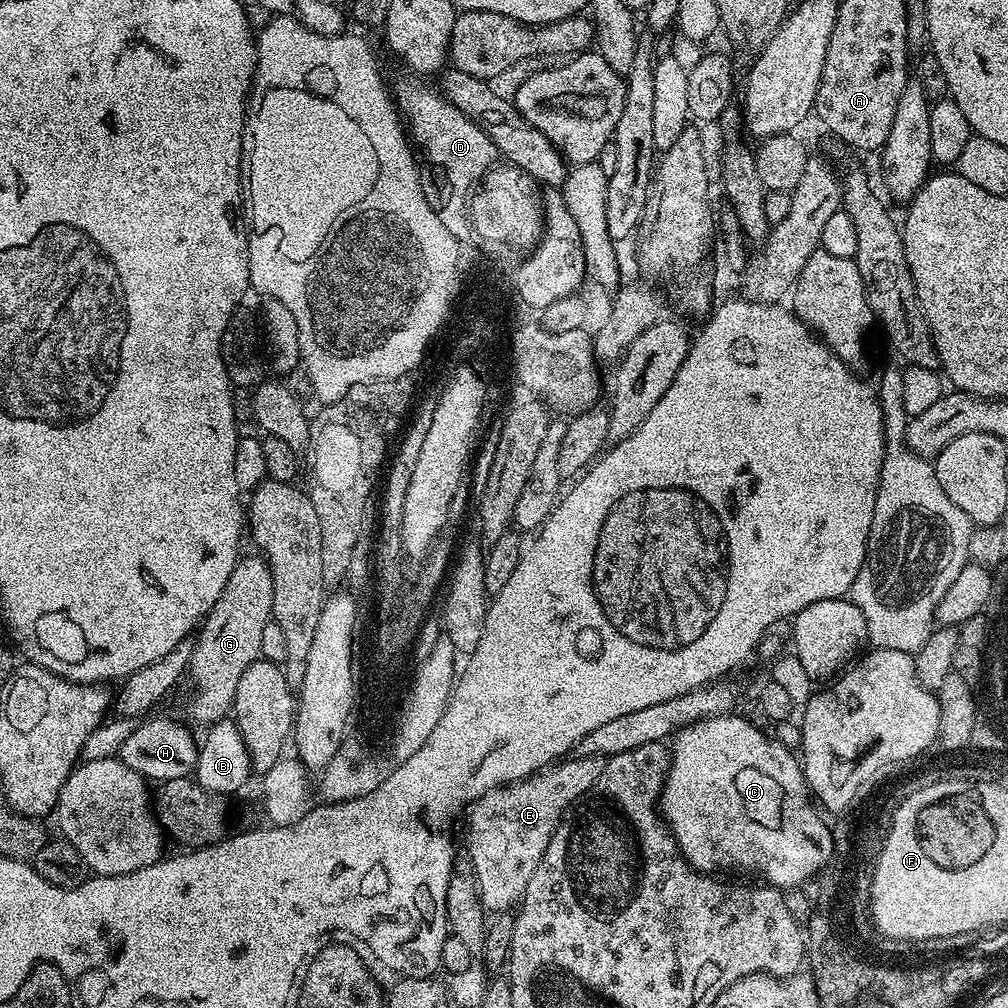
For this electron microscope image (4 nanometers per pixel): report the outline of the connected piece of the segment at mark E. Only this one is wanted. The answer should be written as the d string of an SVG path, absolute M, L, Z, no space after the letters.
M577 755L525 780L503 784L471 805L468 854L472 858L471 871L476 887L480 889L480 904L485 913L507 913L524 899L526 886L530 886L530 878L534 870L538 870L538 862L542 862L542 854L546 854L546 846L550 846L556 827L568 809L592 789L594 782L598 782L603 769L603 759Z

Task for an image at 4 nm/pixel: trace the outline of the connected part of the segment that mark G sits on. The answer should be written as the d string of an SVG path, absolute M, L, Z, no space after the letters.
M259 554L241 555L234 570L230 570L230 578L226 578L226 586L222 586L222 594L218 594L218 602L204 617L192 645L187 675L192 676L196 687L196 693L188 700L188 716L193 725L211 726L231 713L242 670L246 670L250 662L261 659L262 630L272 620L273 606L274 578L270 566Z

